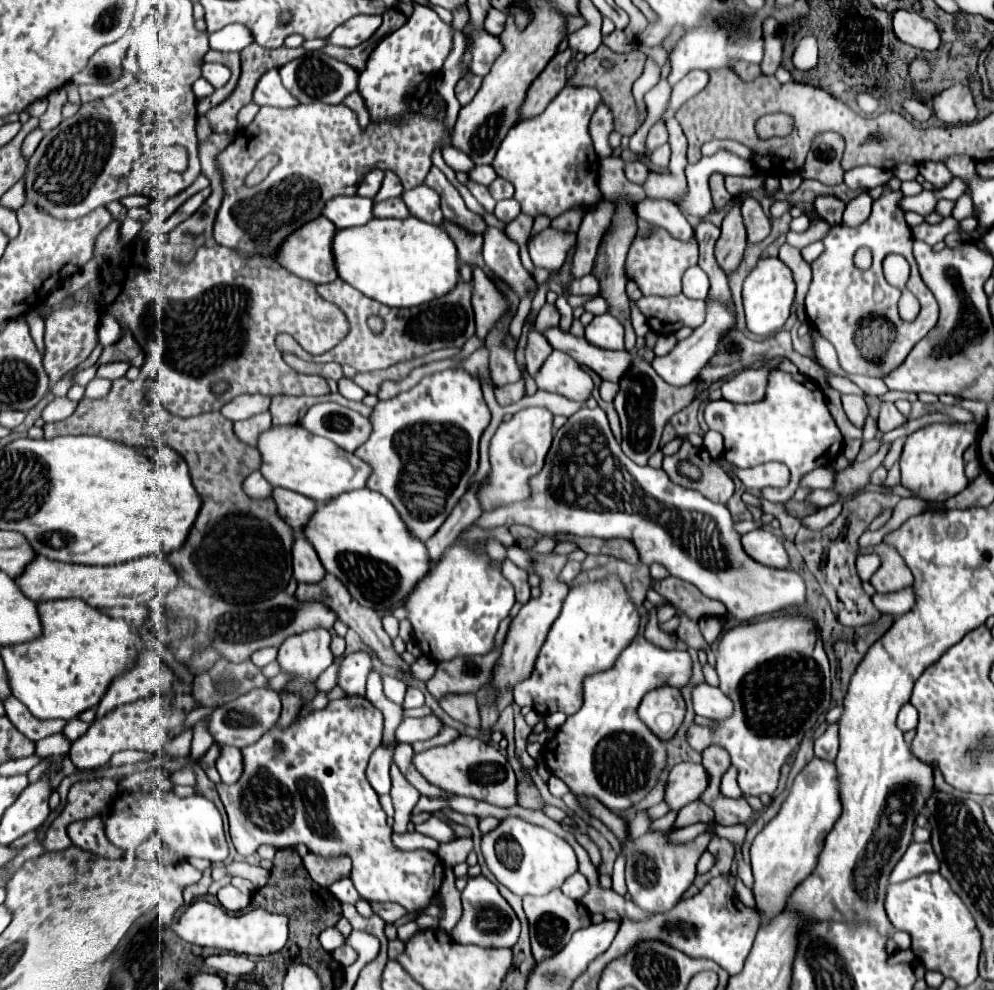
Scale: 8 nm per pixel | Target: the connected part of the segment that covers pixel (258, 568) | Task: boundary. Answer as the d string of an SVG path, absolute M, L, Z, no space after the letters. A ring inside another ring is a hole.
M141 370L137 379L143 380L146 389L153 391L151 395L155 400L148 398L140 388L132 388L130 380L118 378L112 382L108 396L100 400L82 398L70 418L44 424L44 438L92 434L104 436L106 440L120 440L136 448L168 444L186 460L192 484L202 500L200 514L186 542L168 556L168 562L180 572L180 580L208 596L232 604L254 604L256 600L276 596L292 578L294 532L278 516L274 500L252 500L242 492L244 478L260 468L260 452L244 444L234 434L234 424L220 412L208 412L190 420L172 416L160 404L159 384L152 378L152 370ZM264 558L266 564L258 564L264 562Z

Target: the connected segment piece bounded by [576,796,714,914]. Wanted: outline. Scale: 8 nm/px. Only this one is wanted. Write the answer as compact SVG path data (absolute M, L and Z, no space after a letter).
M576 796L576 800L592 818L598 818L602 824L608 826L608 830L614 836L618 836L626 856L626 886L632 896L632 902L652 914L672 910L682 898L682 894L688 890L688 886L694 882L696 862L706 852L710 840L714 838L714 832L704 832L694 842L686 842L686 844L672 844L668 840L668 832L662 832L662 830L648 832L640 838L630 838L628 822L624 816L620 816L618 812L612 812L610 808L600 804L600 800L594 800L594 798Z

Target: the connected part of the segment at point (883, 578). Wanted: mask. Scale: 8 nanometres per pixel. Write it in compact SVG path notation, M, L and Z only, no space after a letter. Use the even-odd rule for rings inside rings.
M876 544L876 546L868 546L868 548L860 548L860 554L878 554L882 564L876 570L876 574L872 576L872 586L876 588L876 592L886 594L886 592L896 592L900 588L908 588L912 586L912 572L910 568L906 568L902 556L896 552L896 548L892 548L890 544Z

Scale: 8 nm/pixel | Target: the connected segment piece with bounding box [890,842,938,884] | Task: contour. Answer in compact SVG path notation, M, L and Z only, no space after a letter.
M912 842L902 860L896 864L894 872L890 874L890 882L904 882L912 876L920 876L924 872L938 872L938 860L932 852L932 844Z

